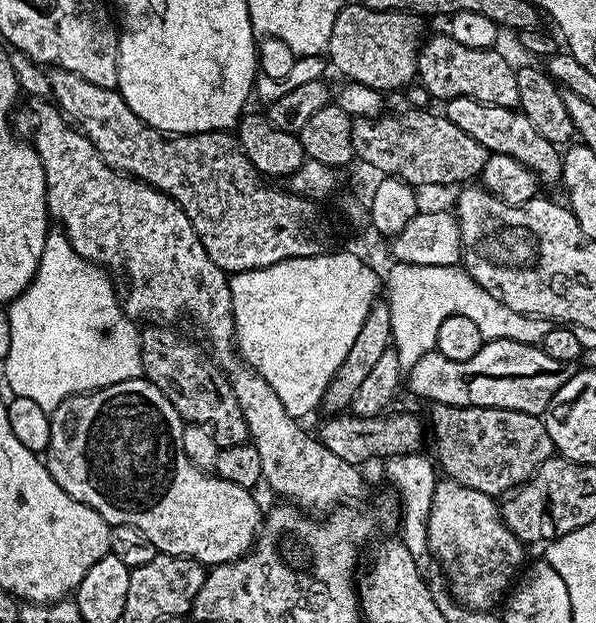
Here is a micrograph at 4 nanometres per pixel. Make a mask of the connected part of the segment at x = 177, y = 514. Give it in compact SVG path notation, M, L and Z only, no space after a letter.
M138 378L115 382L114 385L107 385L106 388L68 397L51 412L49 421L51 422L51 442L43 459L51 478L55 478L55 482L59 482L59 486L63 486L63 490L67 490L67 494L71 494L71 498L91 506L91 510L99 513L111 526L126 524L129 527L135 527L154 543L158 553L191 558L206 566L226 564L232 560L237 560L252 549L263 523L263 508L257 505L257 500L253 497L254 493L243 486L235 486L235 482L221 480L216 474L210 474L204 468L195 467L191 458L187 458L187 453L183 450L185 421L175 410L175 406L171 406L171 402L165 397L163 390L159 390L159 386L155 386L150 380Z

